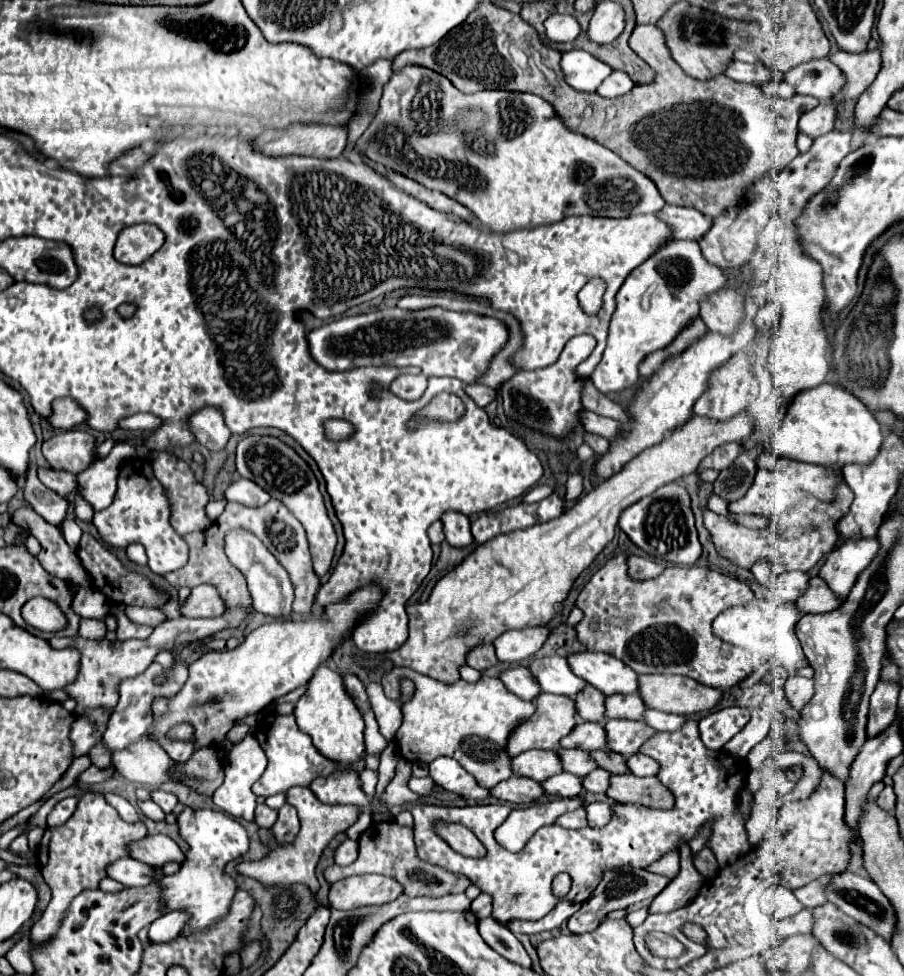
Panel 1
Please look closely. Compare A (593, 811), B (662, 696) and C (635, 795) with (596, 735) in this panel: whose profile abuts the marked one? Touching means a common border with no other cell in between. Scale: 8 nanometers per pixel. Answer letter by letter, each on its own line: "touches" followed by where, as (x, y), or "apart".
A: apart
B: apart
C: apart

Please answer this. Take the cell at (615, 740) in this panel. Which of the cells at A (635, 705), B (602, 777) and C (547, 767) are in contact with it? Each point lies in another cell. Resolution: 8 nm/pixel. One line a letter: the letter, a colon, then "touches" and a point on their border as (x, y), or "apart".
A: touches (624, 718)
B: apart
C: apart

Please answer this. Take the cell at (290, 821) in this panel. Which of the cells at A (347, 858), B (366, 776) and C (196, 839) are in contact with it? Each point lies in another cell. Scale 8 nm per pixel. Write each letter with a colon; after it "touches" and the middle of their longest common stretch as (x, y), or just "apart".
A: apart
B: apart
C: apart

